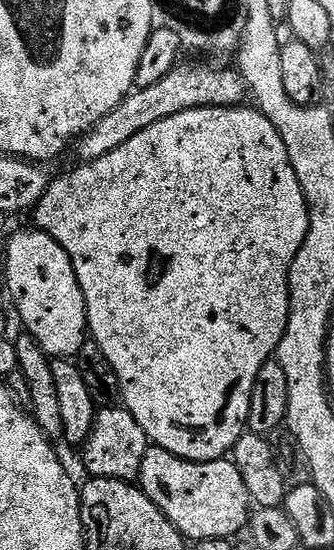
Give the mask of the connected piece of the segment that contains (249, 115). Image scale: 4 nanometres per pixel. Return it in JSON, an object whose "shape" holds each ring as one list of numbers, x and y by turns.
{"shape":[[202,107,182,111,148,129,110,154,51,181,34,209,35,227,54,237,72,259,74,274,88,311,88,330,110,362,122,392,123,407,151,443,188,461,214,461,227,457,244,434,242,424,252,412,258,378,285,336,289,320,289,268,309,234,309,208,296,177,281,131,255,107]]}

